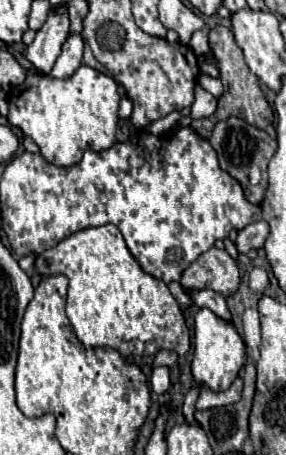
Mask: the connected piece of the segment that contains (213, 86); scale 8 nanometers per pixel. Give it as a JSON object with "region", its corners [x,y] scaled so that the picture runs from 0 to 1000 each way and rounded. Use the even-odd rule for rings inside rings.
{"region":[[[703,163],[703,167],[696,167],[696,185],[703,185],[724,202],[738,202],[752,215],[766,215],[766,211],[780,207],[780,189],[773,189],[773,180],[766,180],[759,171],[731,171],[724,163]]]}

